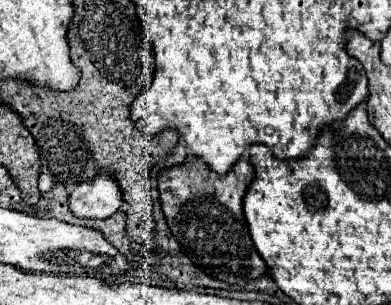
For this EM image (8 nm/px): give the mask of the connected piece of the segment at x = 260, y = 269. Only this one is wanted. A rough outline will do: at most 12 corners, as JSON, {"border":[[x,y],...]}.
{"border":[[192,156],[158,178],[162,212],[202,272],[266,274],[242,200],[246,158],[220,178]]}

